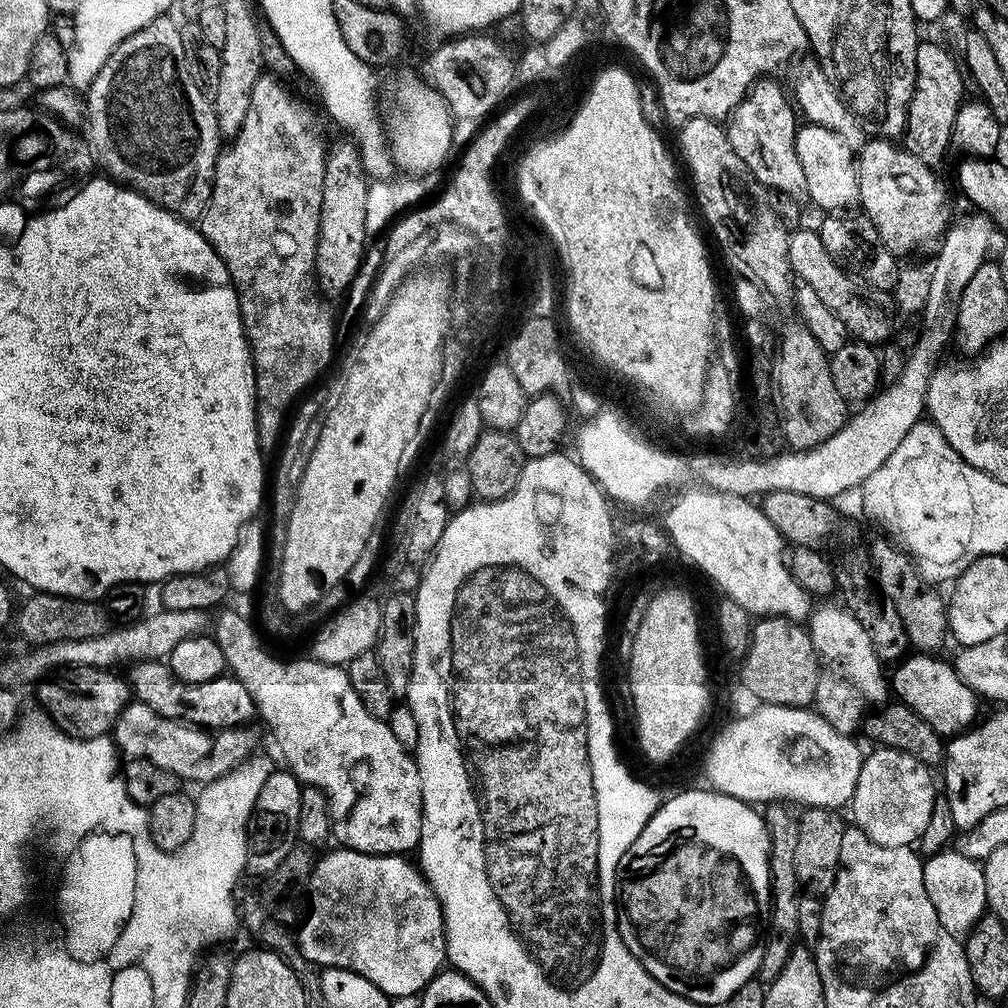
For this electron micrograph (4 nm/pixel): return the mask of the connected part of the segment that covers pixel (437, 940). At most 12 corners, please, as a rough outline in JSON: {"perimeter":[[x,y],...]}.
{"perimeter":[[340,846],[308,880],[301,957],[390,998],[445,965],[444,915],[400,854]]}

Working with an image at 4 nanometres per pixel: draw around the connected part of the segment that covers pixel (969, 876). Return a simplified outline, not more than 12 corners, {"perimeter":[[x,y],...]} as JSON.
{"perimeter":[[961,852],[924,860],[938,922],[954,937],[988,908],[983,867]]}

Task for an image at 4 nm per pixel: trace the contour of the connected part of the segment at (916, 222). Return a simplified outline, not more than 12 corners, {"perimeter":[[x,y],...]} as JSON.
{"perimeter":[[888,138],[860,148],[858,201],[897,258],[949,223],[937,173]]}

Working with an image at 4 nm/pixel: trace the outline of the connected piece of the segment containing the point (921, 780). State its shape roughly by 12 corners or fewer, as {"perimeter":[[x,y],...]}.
{"perimeter":[[900,748],[861,761],[850,811],[878,846],[915,845],[936,797]]}

